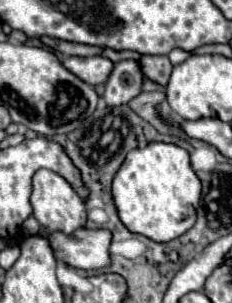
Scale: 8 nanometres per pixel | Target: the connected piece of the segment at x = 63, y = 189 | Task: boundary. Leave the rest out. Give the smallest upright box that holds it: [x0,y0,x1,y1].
[31,170,87,236]

